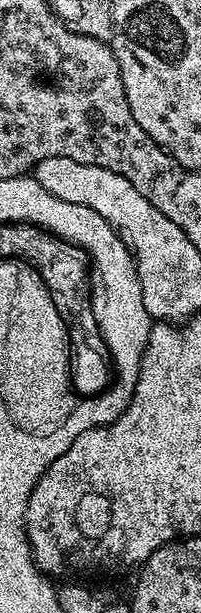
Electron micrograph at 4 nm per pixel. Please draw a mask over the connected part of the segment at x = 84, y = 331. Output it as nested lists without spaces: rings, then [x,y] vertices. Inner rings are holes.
[[[35,225],[29,227],[29,235],[24,239],[23,246],[27,249],[29,255],[29,267],[35,269],[33,275],[41,277],[39,285],[43,285],[43,289],[50,291],[51,297],[49,299],[54,301],[55,307],[58,309],[59,321],[64,321],[67,325],[67,345],[71,348],[73,356],[73,383],[77,383],[79,391],[85,391],[85,393],[91,393],[91,395],[101,394],[108,388],[111,381],[111,359],[99,327],[97,327],[97,321],[95,321],[94,316],[91,316],[89,289],[84,287],[84,285],[87,285],[87,281],[85,281],[85,269],[87,269],[85,251],[47,230],[36,228]]]

